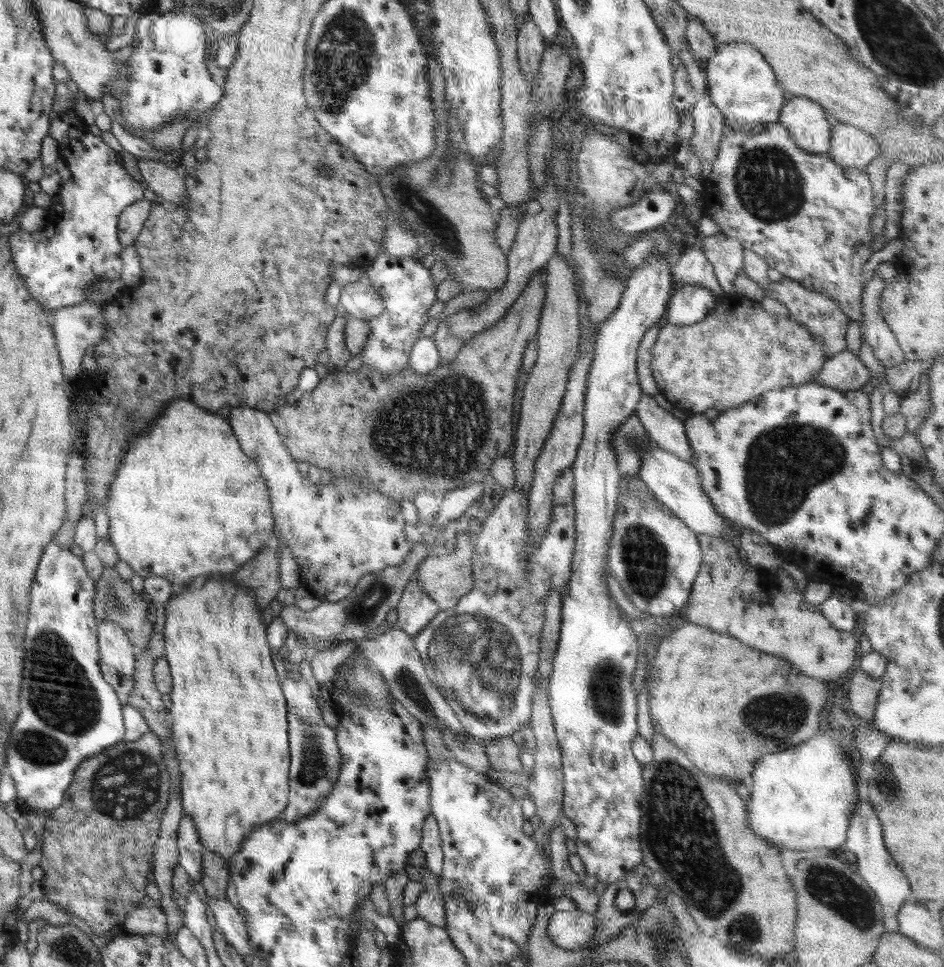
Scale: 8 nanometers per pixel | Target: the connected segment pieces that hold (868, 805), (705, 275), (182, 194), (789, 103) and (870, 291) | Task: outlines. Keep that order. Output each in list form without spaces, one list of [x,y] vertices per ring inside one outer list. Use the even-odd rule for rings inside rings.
[[[859,783],[858,804],[856,804],[856,812],[850,818],[850,826],[846,834],[846,842],[844,847],[848,851],[854,853],[857,857],[855,869],[864,879],[864,882],[872,888],[872,892],[876,895],[876,900],[890,913],[896,914],[904,902],[912,899],[908,879],[905,874],[898,868],[896,862],[884,850],[884,840],[882,840],[882,830],[880,830],[880,822],[876,818],[876,814],[872,812],[872,802],[869,798],[869,790],[866,783]]]
[[[699,248],[684,249],[680,260],[670,272],[677,288],[686,284],[694,284],[694,286],[704,286],[716,297],[723,297],[730,293],[719,284],[712,266],[708,260],[705,260],[703,252]]]
[[[136,157],[136,162],[148,188],[156,195],[162,196],[171,204],[186,206],[185,176],[173,164],[163,163],[156,159]]]
[[[789,96],[780,110],[780,124],[798,147],[814,154],[828,153],[833,126],[826,119],[826,110],[804,96]]]
[[[877,270],[869,280],[862,294],[862,329],[864,342],[870,346],[874,358],[886,369],[899,367],[905,360],[897,338],[883,319],[880,309],[881,293],[886,282],[880,278]]]

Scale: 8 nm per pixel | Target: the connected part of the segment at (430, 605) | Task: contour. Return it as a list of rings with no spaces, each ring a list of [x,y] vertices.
[[[416,574],[410,577],[404,587],[396,608],[398,619],[394,627],[408,633],[411,637],[422,631],[440,611],[438,603],[420,587]]]

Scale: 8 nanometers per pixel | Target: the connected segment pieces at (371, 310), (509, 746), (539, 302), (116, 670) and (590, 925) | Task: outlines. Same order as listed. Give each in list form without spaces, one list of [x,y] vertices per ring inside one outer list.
[[[366,278],[343,284],[339,303],[346,309],[347,314],[364,321],[384,311],[383,301]]]
[[[509,737],[492,740],[483,748],[494,771],[505,773],[523,770],[524,766],[519,758],[522,750]]]
[[[541,269],[528,281],[508,313],[483,333],[464,342],[452,365],[440,365],[426,377],[416,375],[408,366],[398,375],[390,377],[384,377],[367,365],[350,373],[329,373],[320,379],[314,390],[300,396],[300,400],[272,411],[270,420],[292,458],[326,468],[334,477],[350,473],[362,477],[366,475],[370,479],[368,487],[399,504],[404,499],[413,501],[418,491],[429,490],[441,497],[450,490],[483,481],[490,474],[492,463],[511,453],[514,447],[514,392],[524,349],[528,341],[537,338],[545,304],[545,285],[542,284],[540,271],[544,273]]]
[[[108,619],[99,624],[100,652],[104,680],[112,685],[120,700],[128,703],[134,688],[134,650],[127,633],[116,621]]]
[[[578,908],[570,911],[555,911],[548,919],[546,932],[552,944],[564,950],[580,950],[594,939],[596,916]]]

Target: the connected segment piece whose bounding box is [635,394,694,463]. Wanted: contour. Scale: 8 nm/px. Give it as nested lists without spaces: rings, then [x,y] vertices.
[[[642,394],[635,413],[647,430],[648,436],[657,446],[676,454],[687,463],[694,460],[694,451],[690,447],[682,419],[672,415],[671,412],[666,412],[648,394]]]

